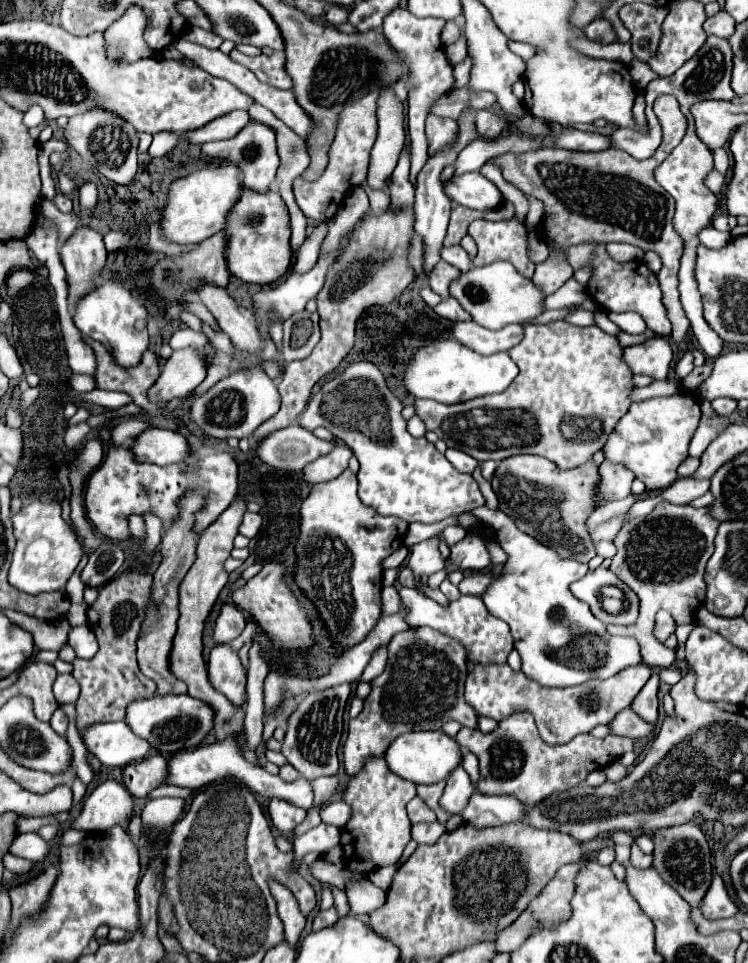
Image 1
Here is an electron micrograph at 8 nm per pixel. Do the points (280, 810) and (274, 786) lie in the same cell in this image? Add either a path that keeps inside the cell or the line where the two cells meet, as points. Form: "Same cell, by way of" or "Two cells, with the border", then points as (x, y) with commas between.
Two cells, with the border (270, 800), (273, 800), (274, 798), (284, 799), (289, 803), (293, 803), (293, 805), (296, 805), (297, 807), (302, 807), (303, 809), (308, 810)

